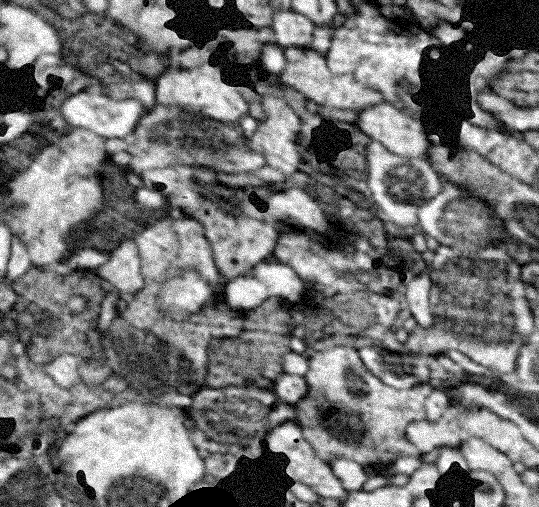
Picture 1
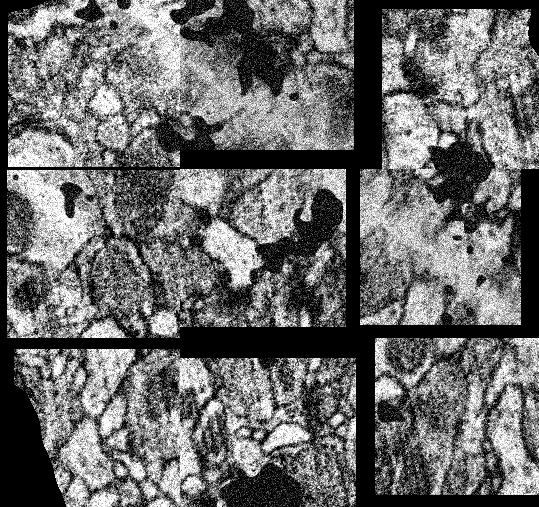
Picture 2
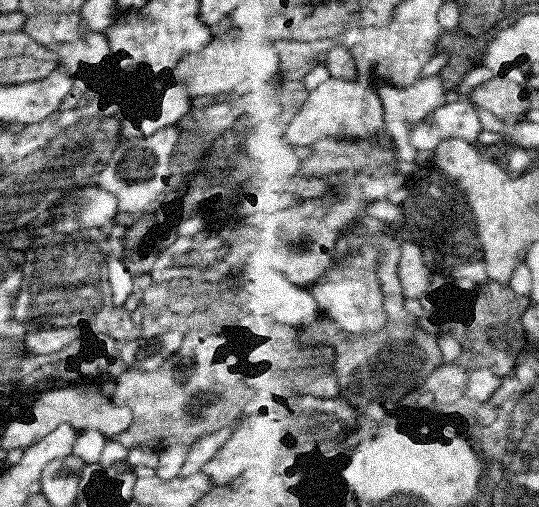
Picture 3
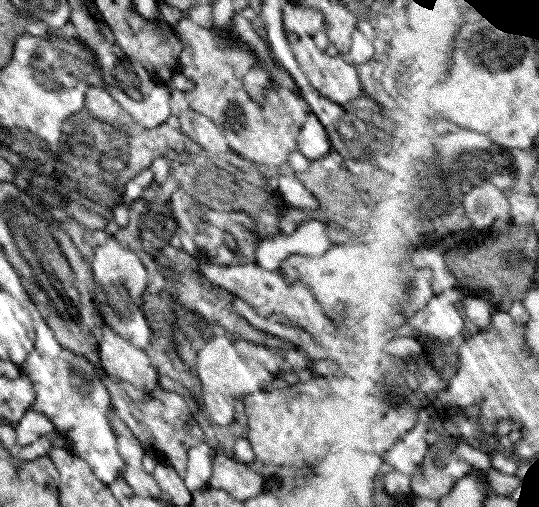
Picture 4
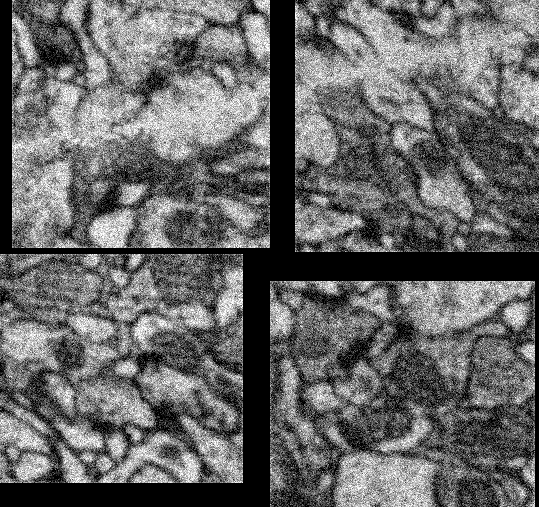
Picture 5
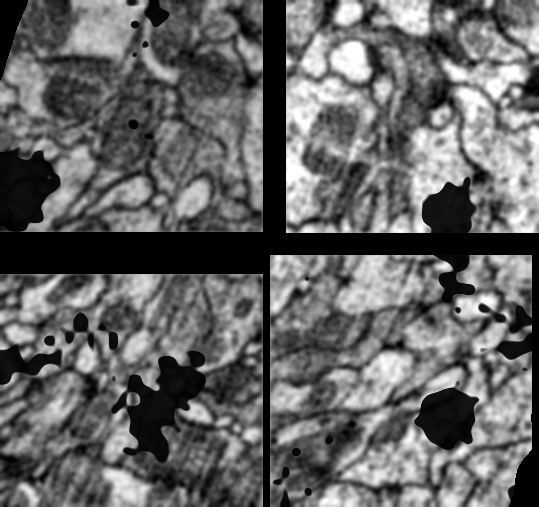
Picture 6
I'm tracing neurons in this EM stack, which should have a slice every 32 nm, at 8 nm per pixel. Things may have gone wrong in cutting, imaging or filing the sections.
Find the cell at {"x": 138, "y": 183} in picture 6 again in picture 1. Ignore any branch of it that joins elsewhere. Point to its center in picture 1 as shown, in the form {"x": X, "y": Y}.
{"x": 289, "y": 388}

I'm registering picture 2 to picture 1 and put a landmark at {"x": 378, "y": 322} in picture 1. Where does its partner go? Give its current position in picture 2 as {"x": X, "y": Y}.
{"x": 247, "y": 406}

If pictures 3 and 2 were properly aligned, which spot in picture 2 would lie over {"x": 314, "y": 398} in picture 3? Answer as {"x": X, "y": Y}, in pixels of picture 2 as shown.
{"x": 144, "y": 264}

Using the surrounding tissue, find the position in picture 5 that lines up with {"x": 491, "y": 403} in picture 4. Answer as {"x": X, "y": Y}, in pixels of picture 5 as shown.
{"x": 30, "y": 168}

